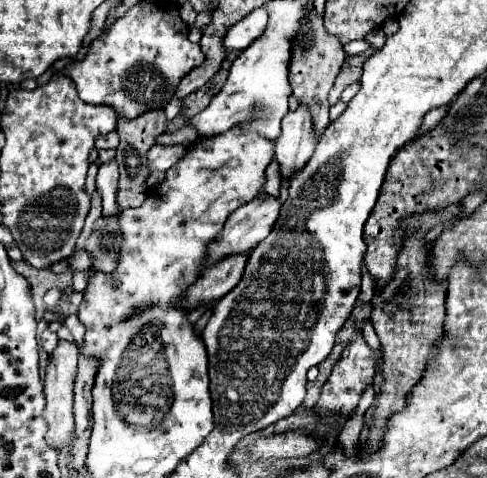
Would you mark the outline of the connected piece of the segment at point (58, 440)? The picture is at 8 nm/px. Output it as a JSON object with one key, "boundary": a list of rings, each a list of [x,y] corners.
{"boundary":[[[60,341],[60,345],[56,347],[50,365],[46,369],[46,377],[44,377],[44,395],[46,395],[46,409],[44,409],[44,419],[48,421],[48,443],[52,447],[66,447],[74,441],[74,415],[72,415],[72,385],[74,385],[74,363],[78,359],[78,347],[74,343],[68,341]]]}

